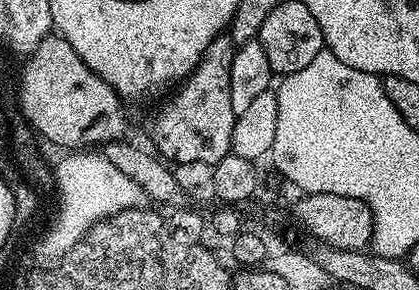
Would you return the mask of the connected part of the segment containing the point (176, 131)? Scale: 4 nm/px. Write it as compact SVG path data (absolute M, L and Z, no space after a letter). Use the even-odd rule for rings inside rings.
M220 35L217 39L213 39L213 43L209 43L196 69L160 107L159 114L151 125L150 144L164 162L175 165L181 163L215 165L231 152L233 127L237 115L229 99L229 71L233 67L236 48L230 35Z

